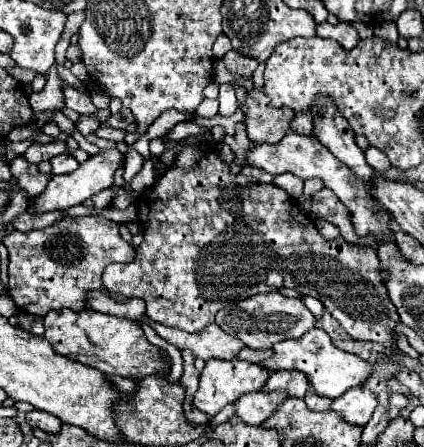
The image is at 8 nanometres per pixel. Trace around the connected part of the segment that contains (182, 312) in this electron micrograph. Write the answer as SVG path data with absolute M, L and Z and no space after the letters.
M184 147L174 165L144 193L138 201L138 219L144 229L144 241L136 247L136 257L130 263L112 263L106 267L104 287L116 295L144 299L148 319L152 321L198 333L214 323L214 315L226 307L226 303L276 291L284 285L302 295L320 299L352 339L378 341L384 347L396 347L390 333L400 319L380 279L376 251L372 247L348 243L342 237L332 241L324 239L284 189L252 183L250 177L232 175L228 165L210 151L214 149Z

